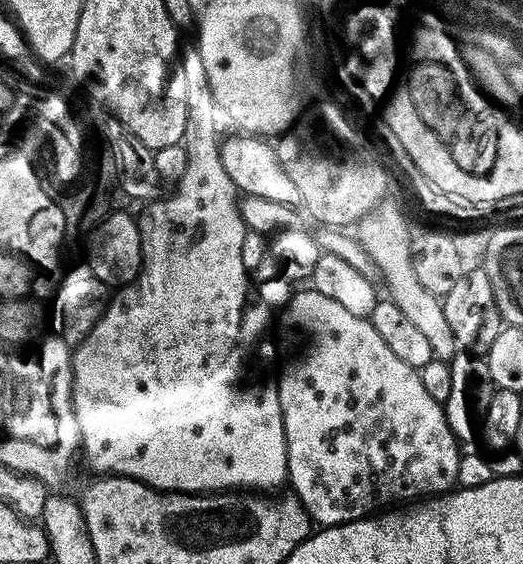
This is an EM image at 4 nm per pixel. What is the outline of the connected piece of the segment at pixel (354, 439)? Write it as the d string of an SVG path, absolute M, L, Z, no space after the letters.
M312 288L298 289L288 306L284 307L283 314L285 314L285 326L289 329L290 336L297 338L298 344L301 345L286 360L285 367L282 370L280 367L277 387L279 404L283 408L283 424L287 440L287 464L289 465L287 482L292 493L296 494L305 511L309 513L310 519L321 528L341 526L345 522L367 518L378 512L400 507L402 504L413 504L418 500L428 500L450 493L457 486L457 473L462 451L459 449L456 436L453 435L447 424L444 405L431 400L427 388L423 388L420 373L413 367L403 364L403 360L399 360L399 356L395 356L395 352L391 352L391 348L387 348L383 336L379 336L379 332L375 332L372 321L369 318L354 316L352 312L347 312L347 308L342 308L336 300L331 300L327 296L323 296L323 292Z

